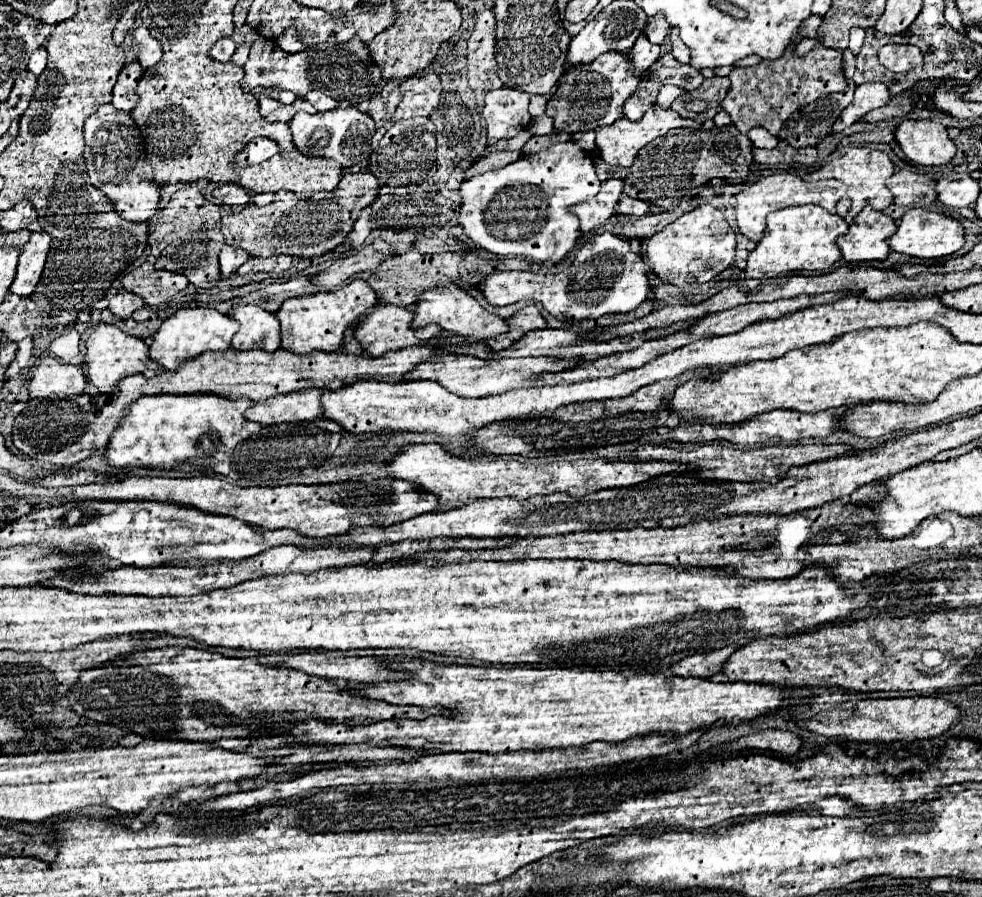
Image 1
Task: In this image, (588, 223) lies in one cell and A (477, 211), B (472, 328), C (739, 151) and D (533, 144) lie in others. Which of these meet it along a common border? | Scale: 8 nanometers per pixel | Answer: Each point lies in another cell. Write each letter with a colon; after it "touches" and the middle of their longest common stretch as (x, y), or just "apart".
A: touches (581, 202)
B: apart
C: touches (622, 189)
D: apart

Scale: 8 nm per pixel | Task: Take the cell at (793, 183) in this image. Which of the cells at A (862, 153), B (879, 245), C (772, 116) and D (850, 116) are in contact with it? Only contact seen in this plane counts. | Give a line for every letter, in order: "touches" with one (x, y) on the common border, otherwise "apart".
A: touches (846, 188)
B: apart
C: apart
D: apart

